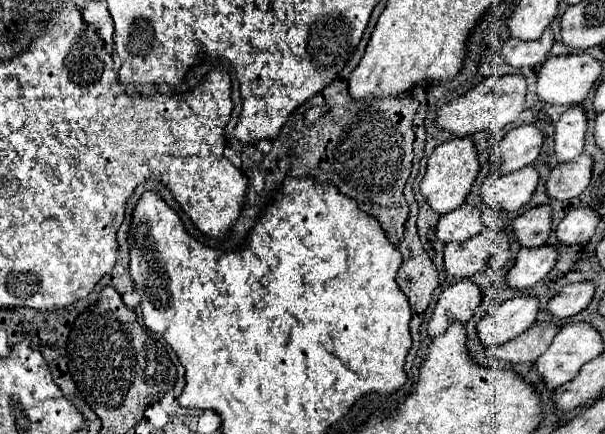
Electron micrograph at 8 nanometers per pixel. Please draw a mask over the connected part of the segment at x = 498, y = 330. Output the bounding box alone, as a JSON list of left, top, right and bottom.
[477,295,539,349]

